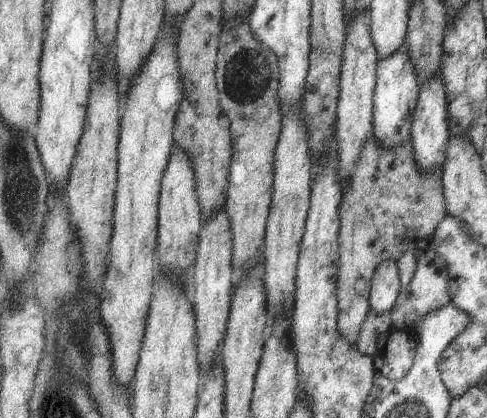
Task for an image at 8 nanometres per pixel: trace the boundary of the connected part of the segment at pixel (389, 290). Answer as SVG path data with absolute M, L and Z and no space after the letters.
M385 261L380 264L373 278L373 290L369 300L371 310L375 313L392 310L401 289L395 262Z

